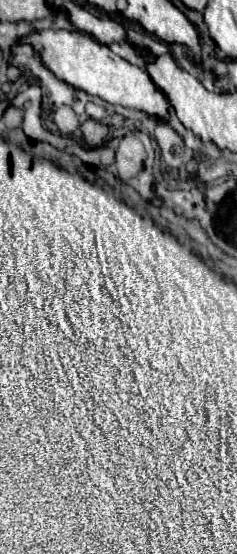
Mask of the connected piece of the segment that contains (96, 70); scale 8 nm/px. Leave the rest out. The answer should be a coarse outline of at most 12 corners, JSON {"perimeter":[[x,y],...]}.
{"perimeter":[[78,30],[16,38],[54,76],[114,106],[168,118],[146,70]]}

